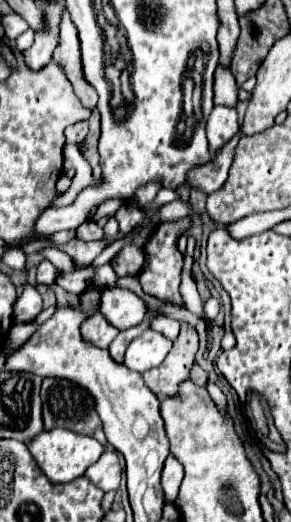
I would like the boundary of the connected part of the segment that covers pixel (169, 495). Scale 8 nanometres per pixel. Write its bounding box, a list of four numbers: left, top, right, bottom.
[161,453,183,503]

